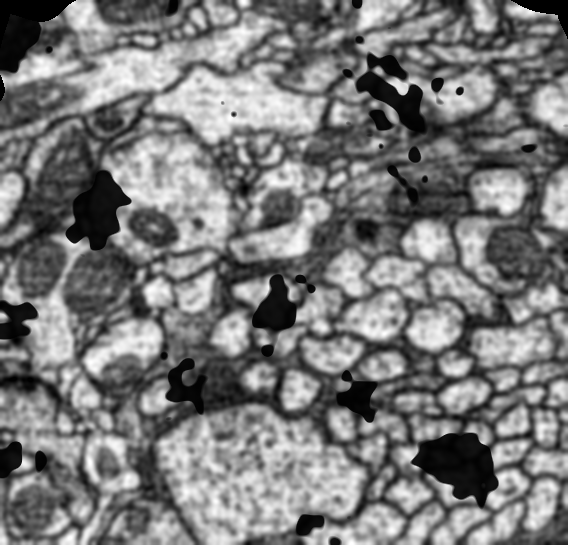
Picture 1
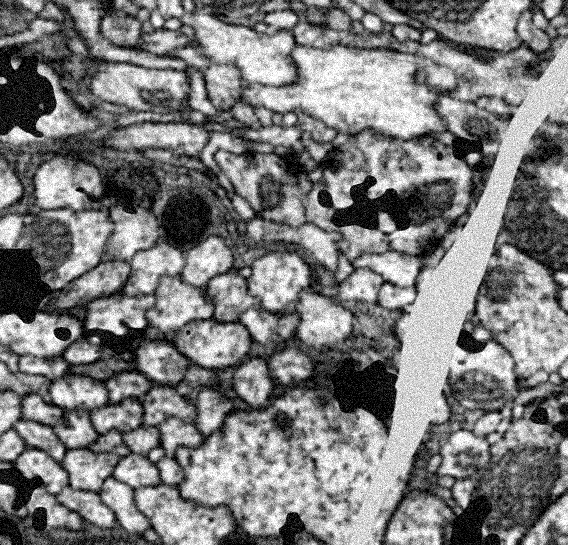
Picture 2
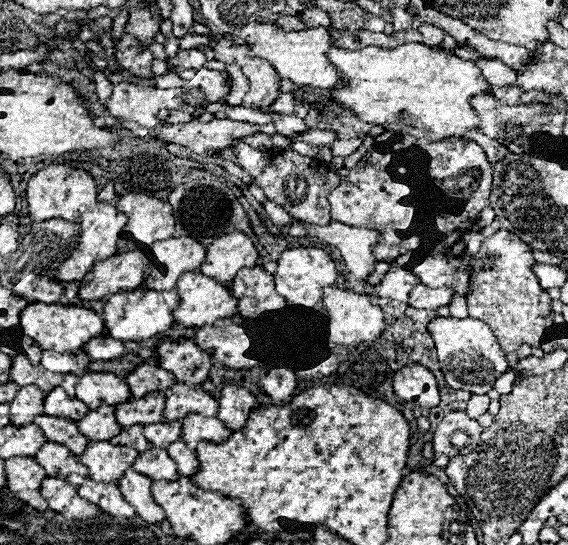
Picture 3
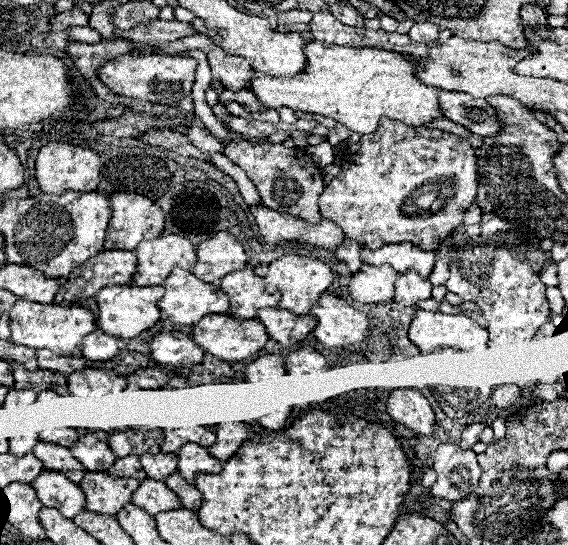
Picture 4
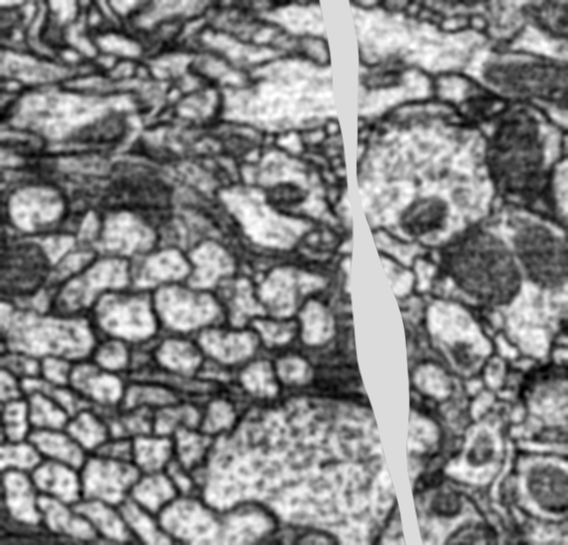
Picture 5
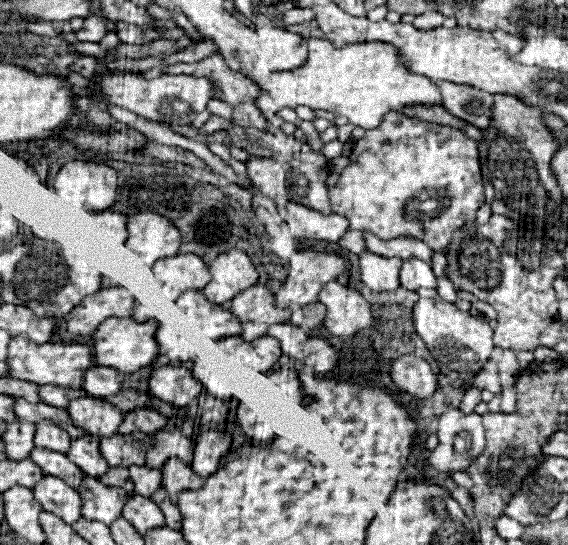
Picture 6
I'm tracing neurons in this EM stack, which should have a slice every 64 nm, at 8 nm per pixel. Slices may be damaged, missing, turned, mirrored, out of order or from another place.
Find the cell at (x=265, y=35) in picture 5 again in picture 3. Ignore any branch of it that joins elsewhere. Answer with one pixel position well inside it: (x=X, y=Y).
(x=313, y=17)

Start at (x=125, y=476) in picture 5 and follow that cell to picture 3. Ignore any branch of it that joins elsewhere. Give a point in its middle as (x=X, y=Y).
(x=107, y=464)

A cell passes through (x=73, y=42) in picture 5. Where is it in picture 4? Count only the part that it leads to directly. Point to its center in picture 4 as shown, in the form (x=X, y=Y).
(x=129, y=15)

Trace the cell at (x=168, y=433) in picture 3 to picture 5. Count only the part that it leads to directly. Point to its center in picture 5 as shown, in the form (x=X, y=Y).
(x=150, y=454)

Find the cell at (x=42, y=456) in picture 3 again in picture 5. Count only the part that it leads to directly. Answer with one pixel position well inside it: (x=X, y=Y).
(x=52, y=478)

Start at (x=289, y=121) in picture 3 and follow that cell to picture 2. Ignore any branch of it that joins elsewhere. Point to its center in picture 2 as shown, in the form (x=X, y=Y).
(x=241, y=112)

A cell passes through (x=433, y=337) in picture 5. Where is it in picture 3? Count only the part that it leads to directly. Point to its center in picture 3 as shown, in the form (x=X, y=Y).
(x=468, y=353)

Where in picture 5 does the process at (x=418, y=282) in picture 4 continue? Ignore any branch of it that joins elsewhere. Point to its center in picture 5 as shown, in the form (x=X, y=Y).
(x=425, y=270)

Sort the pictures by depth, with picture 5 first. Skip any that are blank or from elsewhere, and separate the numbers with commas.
5, 1, 6, 4, 2, 3

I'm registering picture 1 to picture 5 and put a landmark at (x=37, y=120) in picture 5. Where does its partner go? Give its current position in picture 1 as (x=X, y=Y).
(x=497, y=103)

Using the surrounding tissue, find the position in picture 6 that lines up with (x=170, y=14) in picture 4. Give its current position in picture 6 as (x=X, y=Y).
(x=186, y=35)

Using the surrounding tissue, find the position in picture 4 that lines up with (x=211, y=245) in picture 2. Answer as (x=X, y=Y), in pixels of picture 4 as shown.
(x=223, y=239)

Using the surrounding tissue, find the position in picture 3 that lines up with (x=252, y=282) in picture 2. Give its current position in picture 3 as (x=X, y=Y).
(x=278, y=279)

